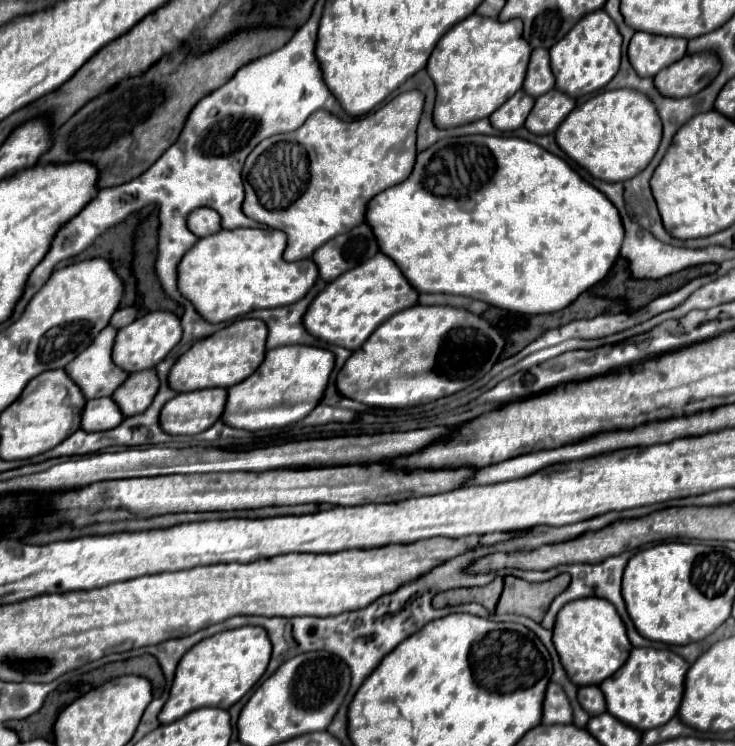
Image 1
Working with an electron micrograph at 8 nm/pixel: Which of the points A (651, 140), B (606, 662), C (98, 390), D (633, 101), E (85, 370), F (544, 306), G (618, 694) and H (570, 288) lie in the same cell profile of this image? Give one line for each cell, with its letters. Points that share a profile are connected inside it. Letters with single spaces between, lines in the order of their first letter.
A D
B
C E
F H
G

